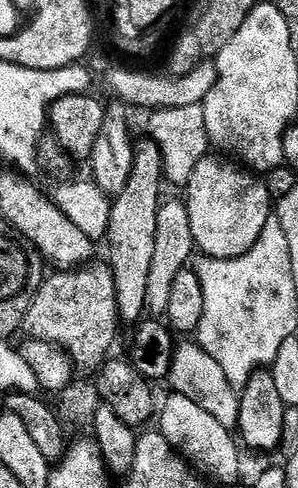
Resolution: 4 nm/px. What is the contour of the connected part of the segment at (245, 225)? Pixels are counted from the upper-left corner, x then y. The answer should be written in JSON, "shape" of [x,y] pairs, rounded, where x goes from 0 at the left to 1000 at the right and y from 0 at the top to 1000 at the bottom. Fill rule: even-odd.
{"shape":[[[711,318],[685,320],[678,330],[651,342],[621,381],[617,414],[638,445],[654,508],[695,529],[772,533],[822,523],[862,498],[879,482],[893,453],[913,447],[916,410],[896,379],[872,371],[862,357],[822,346],[815,340],[779,336],[762,328]]]}

